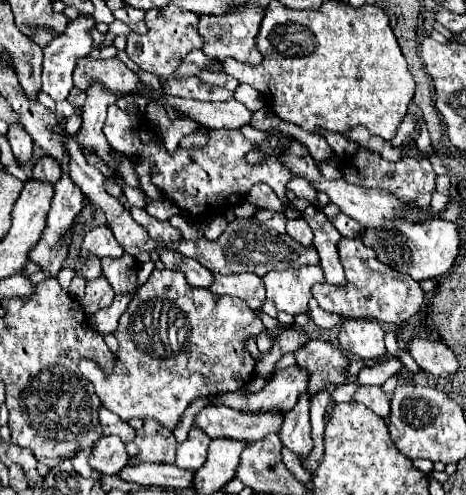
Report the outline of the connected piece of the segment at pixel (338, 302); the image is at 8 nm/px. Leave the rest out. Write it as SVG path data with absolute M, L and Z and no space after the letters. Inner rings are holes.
M345 239L337 243L339 259L345 269L345 289L331 289L329 283L313 285L313 297L329 313L337 313L343 319L371 319L379 323L405 323L411 319L421 303L423 303L423 289L417 281L409 275L395 273L389 265L377 261L377 253L365 247L361 239Z

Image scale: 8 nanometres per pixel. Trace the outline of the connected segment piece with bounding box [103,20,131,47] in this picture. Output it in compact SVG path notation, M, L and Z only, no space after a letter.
M114 20L114 22L109 25L109 29L106 33L106 39L103 43L103 47L112 45L114 38L116 38L117 36L127 36L130 32L131 30L127 25L125 25L125 23L119 20Z

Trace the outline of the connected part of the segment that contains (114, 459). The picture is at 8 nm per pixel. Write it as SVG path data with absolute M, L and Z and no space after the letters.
M101 437L93 447L89 465L103 475L117 475L129 461L125 461L127 451L119 437Z

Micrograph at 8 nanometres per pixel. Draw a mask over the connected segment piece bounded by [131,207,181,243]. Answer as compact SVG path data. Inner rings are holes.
M131 207L131 215L133 219L143 225L147 231L149 231L149 237L155 239L155 241L165 241L165 243L171 243L171 241L179 241L181 239L181 231L171 227L167 221L157 221L155 217L151 217L145 209L139 209L139 207Z

